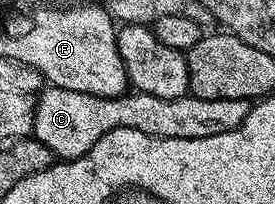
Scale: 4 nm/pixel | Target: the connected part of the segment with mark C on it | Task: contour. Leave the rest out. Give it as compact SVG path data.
M47 86L37 96L34 104L32 135L59 160L65 161L80 157L88 149L92 149L92 145L96 145L96 141L100 141L104 133L112 133L112 129L117 127L140 129L140 133L165 139L216 137L216 133L236 129L236 125L240 125L244 117L248 117L251 106L251 100L248 99L197 99L189 93L178 99L152 97L141 93L96 97L88 93L76 93L72 89Z

